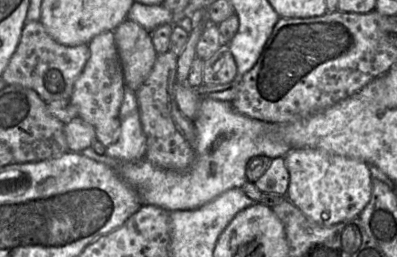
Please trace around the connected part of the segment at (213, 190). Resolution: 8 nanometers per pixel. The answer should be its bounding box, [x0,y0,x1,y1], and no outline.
[137,99,291,211]

